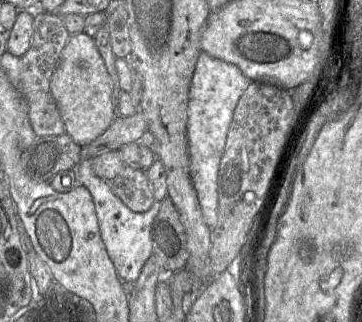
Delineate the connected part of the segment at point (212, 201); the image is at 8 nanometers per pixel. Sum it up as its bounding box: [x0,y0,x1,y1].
[187,52,251,229]

